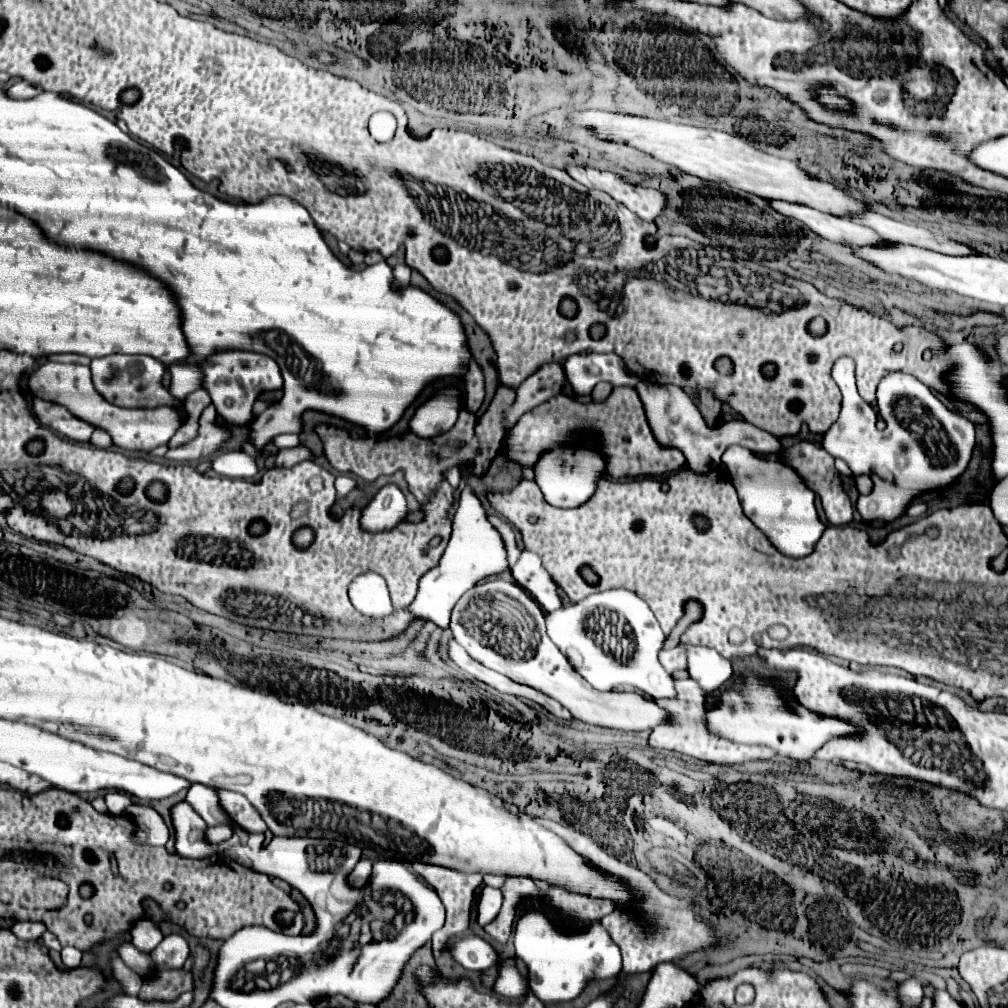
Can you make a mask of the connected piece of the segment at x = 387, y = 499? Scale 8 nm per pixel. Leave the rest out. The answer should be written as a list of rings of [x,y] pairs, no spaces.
[[[386,484],[362,510],[364,530],[388,530],[406,518],[406,498],[396,484]]]

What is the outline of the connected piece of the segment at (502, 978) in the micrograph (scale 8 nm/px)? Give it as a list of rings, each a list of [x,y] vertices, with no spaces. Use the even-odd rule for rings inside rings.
[[[515,958],[502,961],[502,972],[499,972],[494,990],[506,998],[520,998],[528,992],[528,982],[518,974]]]

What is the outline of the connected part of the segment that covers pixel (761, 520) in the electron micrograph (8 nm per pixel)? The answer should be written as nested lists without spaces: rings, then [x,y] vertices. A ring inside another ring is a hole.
[[[730,446],[722,462],[728,466],[728,476],[738,492],[744,514],[756,528],[788,558],[808,556],[820,540],[826,526],[820,522],[814,506],[814,492],[804,484],[800,474],[781,461],[762,460],[742,446]]]

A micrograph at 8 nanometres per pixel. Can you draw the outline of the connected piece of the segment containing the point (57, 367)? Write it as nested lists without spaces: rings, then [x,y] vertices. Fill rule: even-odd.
[[[46,362],[38,366],[28,376],[28,390],[34,398],[42,398],[48,402],[56,402],[64,408],[68,408],[78,420],[84,420],[92,424],[94,428],[102,428],[112,436],[114,446],[122,450],[140,450],[148,452],[162,444],[168,444],[168,440],[176,434],[176,430],[182,426],[182,410],[172,406],[158,406],[158,408],[120,408],[104,400],[92,386],[90,380],[90,368],[78,366],[78,364],[56,364]]]

